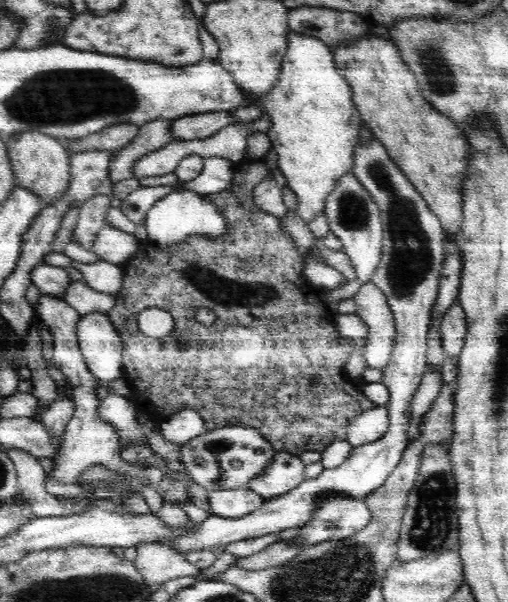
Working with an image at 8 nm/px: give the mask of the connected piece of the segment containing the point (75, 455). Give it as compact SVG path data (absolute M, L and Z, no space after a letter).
M41 295L34 307L38 318L52 333L52 339L54 339L52 363L63 372L66 380L70 381L70 385L72 385L71 399L75 408L66 430L60 437L61 443L53 460L54 466L48 474L41 474L41 476L53 478L53 480L62 484L77 484L80 474L84 474L88 468L94 465L104 465L110 471L124 471L130 473L132 477L142 479L142 481L150 481L150 484L146 484L146 488L141 492L150 511L157 513L164 504L164 500L157 490L159 482L163 478L163 472L152 467L139 468L124 461L119 450L117 430L97 416L97 408L105 392L98 384L98 379L90 374L80 351L77 324L81 319L81 314L66 301L58 299L54 295Z

